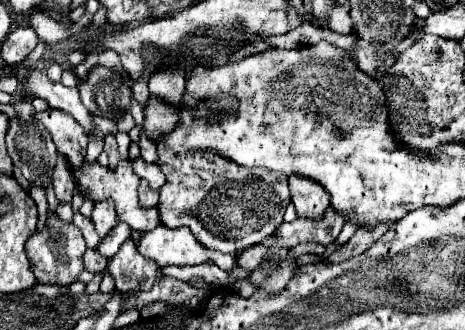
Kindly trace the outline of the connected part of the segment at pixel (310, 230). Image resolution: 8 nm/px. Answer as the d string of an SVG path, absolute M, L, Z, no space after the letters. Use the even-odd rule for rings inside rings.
M330 204L322 218L296 218L294 222L282 222L276 234L284 246L296 246L300 242L320 242L326 246L338 238L344 222L346 218Z

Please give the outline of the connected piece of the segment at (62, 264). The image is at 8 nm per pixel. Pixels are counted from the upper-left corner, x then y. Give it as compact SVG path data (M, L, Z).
M48 214L46 228L42 232L36 232L34 236L30 236L28 244L26 244L26 256L30 260L36 280L40 284L68 286L68 284L76 282L84 270L84 264L82 264L84 250L86 250L86 244L84 244L80 230L72 224L62 224L56 216L50 216L50 214Z

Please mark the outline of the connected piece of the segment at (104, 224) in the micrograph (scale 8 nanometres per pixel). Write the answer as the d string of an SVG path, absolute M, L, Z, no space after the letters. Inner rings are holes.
M104 200L104 202L94 206L94 210L92 210L92 222L96 226L96 232L98 232L100 240L106 238L108 232L118 224L116 222L116 212L112 208L112 200Z

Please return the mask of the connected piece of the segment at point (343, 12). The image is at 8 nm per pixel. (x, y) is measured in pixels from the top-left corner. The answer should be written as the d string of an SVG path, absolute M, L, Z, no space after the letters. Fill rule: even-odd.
M344 4L344 6L336 6L334 12L330 14L330 22L328 22L328 28L330 30L336 30L340 34L352 34L352 20L350 20L350 6Z

